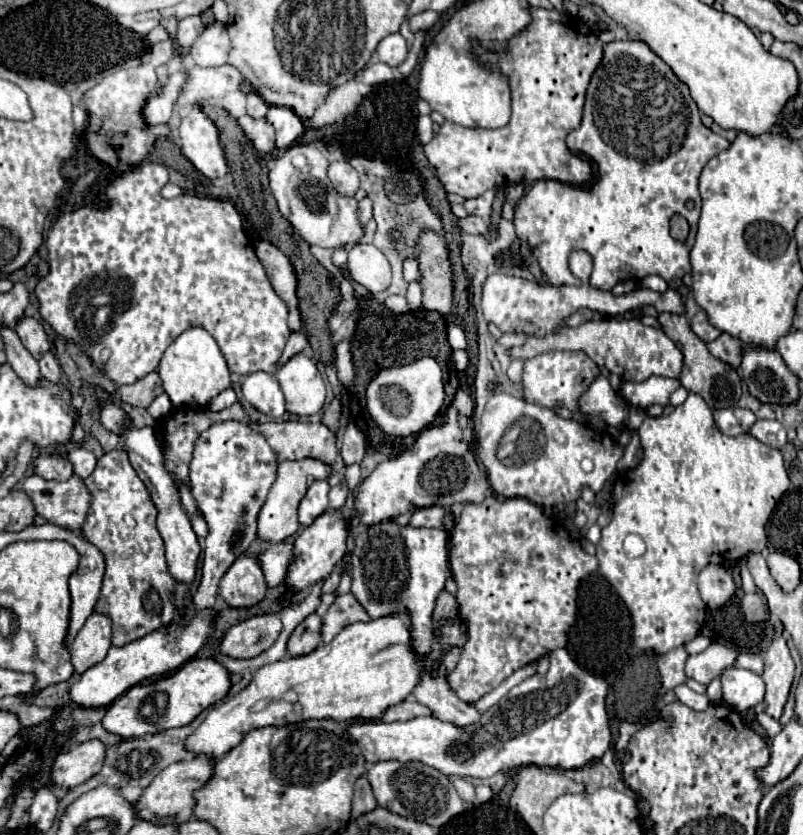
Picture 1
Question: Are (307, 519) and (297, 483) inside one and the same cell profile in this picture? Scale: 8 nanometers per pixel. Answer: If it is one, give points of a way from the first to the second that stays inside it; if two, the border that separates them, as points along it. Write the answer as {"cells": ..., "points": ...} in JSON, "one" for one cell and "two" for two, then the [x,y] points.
{"cells":"two","points":[[302,528],[298,522],[297,515],[302,498],[306,495],[307,489],[316,480],[328,481]]}

